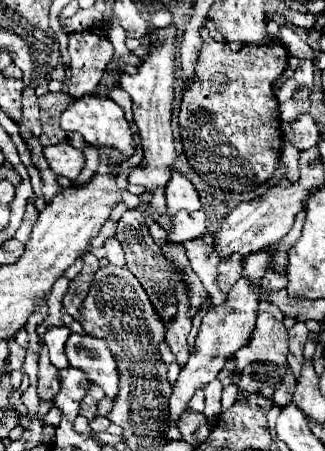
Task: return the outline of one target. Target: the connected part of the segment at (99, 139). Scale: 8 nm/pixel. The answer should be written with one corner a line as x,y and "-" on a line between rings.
83,96
83,98
77,98
63,114
61,114
61,128
63,130
73,130
73,132
79,132
85,142
89,146
95,146
95,148
113,148
119,152
117,158
109,158
109,168
113,172
113,176
119,174
119,164
129,160
133,154
135,154
135,144
133,144
133,136
131,136
131,128
129,128
129,122
125,120
125,114
123,114
123,108
117,106
111,98
105,98
105,96

